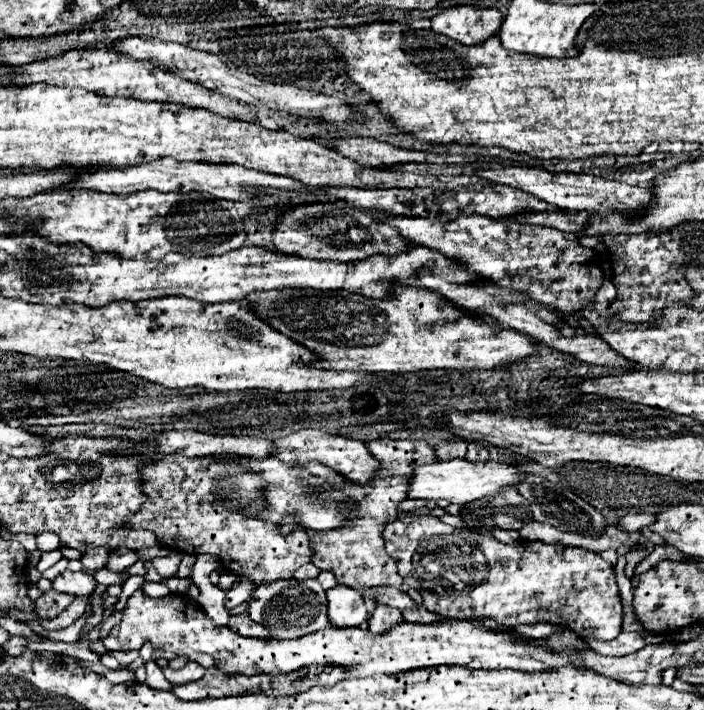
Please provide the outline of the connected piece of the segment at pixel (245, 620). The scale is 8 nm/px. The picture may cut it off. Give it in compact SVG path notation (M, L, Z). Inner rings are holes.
M246 612L240 614L240 616L230 616L230 624L228 626L230 626L230 630L234 630L236 634L246 636L246 638L264 638L264 640L272 638L270 632L262 624L250 620L250 616Z

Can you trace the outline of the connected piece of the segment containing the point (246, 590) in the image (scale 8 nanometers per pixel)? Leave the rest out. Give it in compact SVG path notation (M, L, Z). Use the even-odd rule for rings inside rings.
M238 578L234 582L234 586L226 592L226 598L224 598L224 606L230 610L242 602L246 602L252 594L252 590L256 588L256 584L250 580L250 578Z

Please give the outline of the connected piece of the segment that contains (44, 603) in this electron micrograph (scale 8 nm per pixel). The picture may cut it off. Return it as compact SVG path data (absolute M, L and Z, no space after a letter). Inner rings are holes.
M51 589L36 600L36 614L42 618L56 618L73 600L74 596Z

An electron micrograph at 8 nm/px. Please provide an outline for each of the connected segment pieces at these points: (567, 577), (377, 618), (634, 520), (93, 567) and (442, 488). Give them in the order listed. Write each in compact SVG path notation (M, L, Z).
M434 516L398 518L386 526L384 540L404 582L422 594L428 610L444 618L490 616L508 628L548 622L568 626L586 640L612 640L622 630L616 576L598 552L538 540L502 544L490 534L454 528Z
M376 606L374 616L370 620L370 630L374 634L384 634L386 630L390 630L392 626L396 626L398 622L402 622L402 614L398 608L390 608L390 606Z
M634 512L634 514L626 514L620 520L618 528L620 530L640 530L644 526L654 524L654 520L656 520L656 514L652 514L652 512Z
M94 548L94 550L88 550L88 552L82 554L80 562L82 562L82 572L94 574L94 572L106 568L106 562L108 562L108 550L106 550L106 548Z
M448 460L448 462L430 462L416 466L410 476L408 498L420 500L448 500L452 504L468 504L472 500L496 494L506 486L518 486L526 472L520 466L508 466L494 460L488 462L468 462L468 460Z

